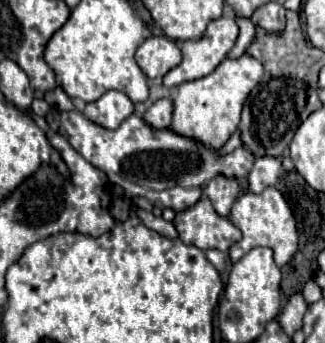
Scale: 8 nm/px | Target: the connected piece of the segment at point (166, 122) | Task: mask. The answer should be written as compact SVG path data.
M159 99L145 111L143 121L153 129L169 129L171 115L173 115L171 99Z

